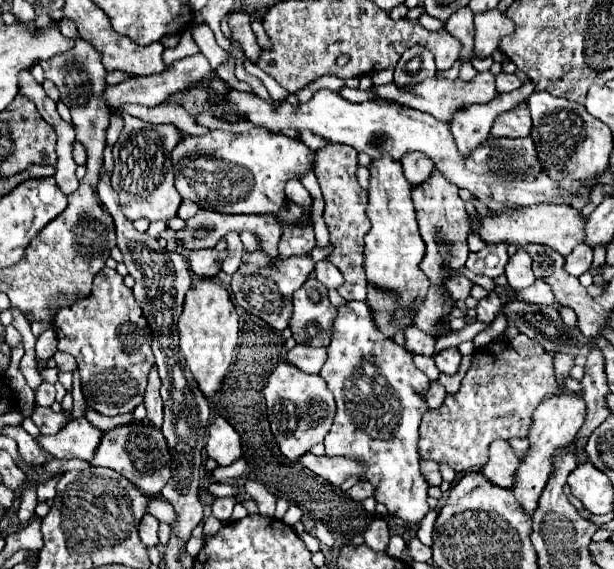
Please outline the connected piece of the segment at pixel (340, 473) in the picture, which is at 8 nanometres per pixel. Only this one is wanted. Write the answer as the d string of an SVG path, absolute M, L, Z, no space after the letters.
M307 452L299 460L313 474L323 476L325 480L329 480L335 486L341 486L345 482L345 478L349 478L349 476L355 476L357 480L361 480L363 470L367 470L367 466L363 466L363 462L359 462L355 458L353 460L351 458L329 458L329 456L313 456L311 452Z

